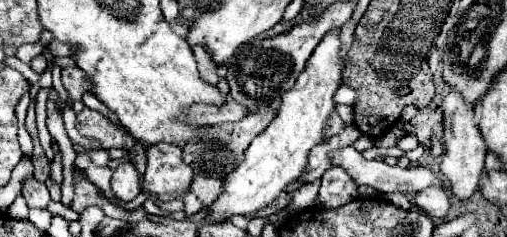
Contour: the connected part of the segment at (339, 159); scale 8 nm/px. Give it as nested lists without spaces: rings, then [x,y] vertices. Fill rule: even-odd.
[[[345,147],[343,151],[335,151],[333,157],[333,165],[339,165],[343,167],[353,179],[357,185],[369,185],[373,189],[377,189],[379,193],[405,193],[405,195],[413,195],[417,191],[423,191],[427,187],[439,187],[443,189],[443,181],[437,177],[437,173],[433,173],[431,169],[427,167],[421,167],[421,165],[415,165],[415,167],[407,167],[407,169],[401,169],[399,165],[391,167],[387,165],[385,161],[381,159],[373,159],[373,161],[367,161],[361,157],[359,151],[355,151],[353,147]]]

